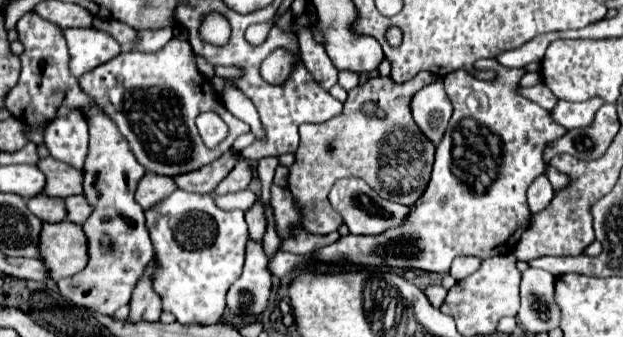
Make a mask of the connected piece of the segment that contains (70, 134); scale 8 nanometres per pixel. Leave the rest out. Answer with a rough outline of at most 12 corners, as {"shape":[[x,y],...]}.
{"shape":[[79,116],[53,120],[43,138],[53,158],[79,170],[89,132]]}

